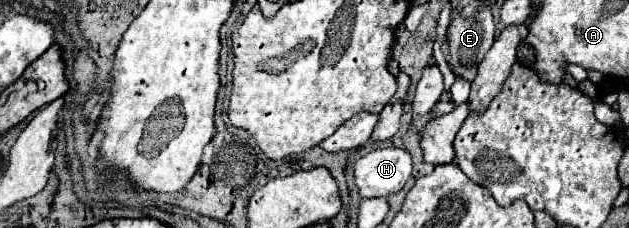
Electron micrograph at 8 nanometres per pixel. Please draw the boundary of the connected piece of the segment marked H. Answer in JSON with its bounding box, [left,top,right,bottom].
[353,147,411,197]

